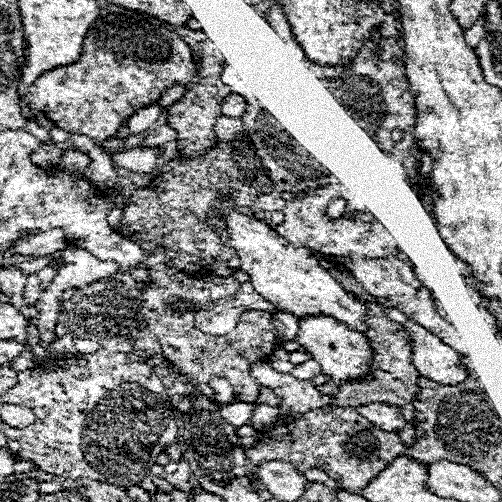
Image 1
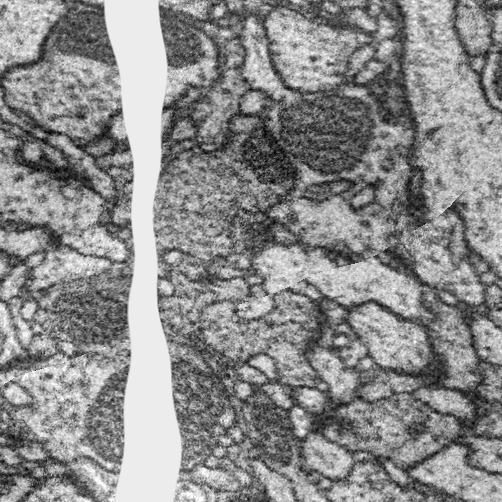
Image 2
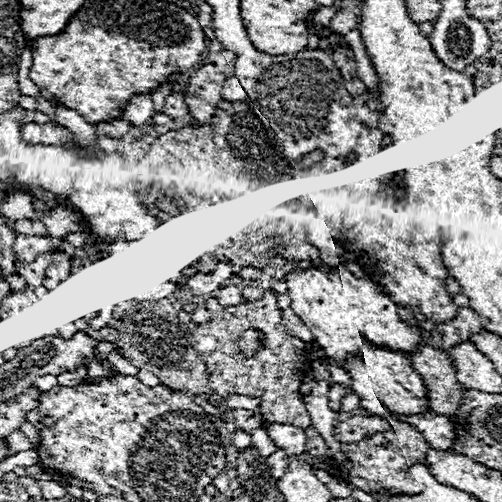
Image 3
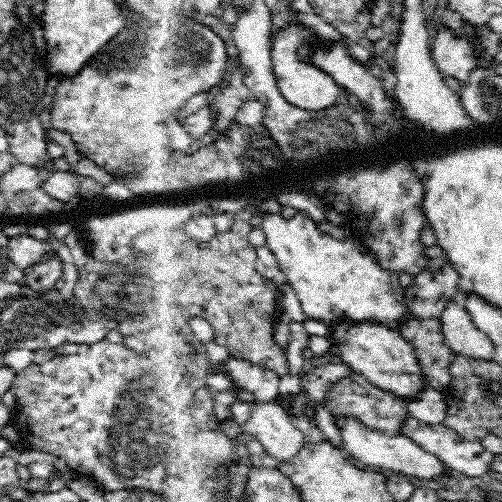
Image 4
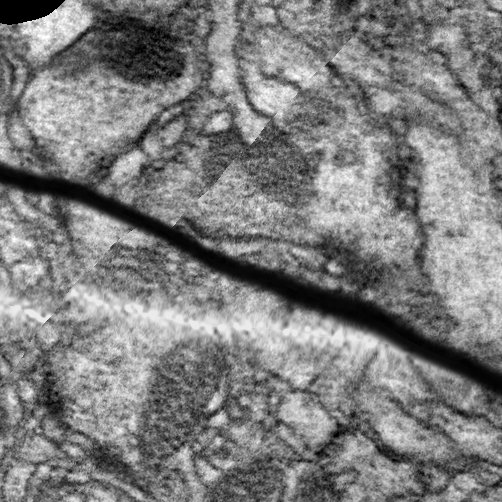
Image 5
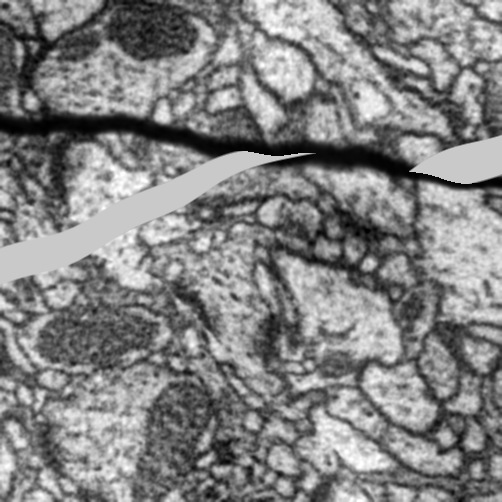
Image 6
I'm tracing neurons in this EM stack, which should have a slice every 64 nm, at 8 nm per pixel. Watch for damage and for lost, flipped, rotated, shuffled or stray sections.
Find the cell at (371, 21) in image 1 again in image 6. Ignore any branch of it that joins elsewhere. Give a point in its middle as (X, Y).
(289, 72)

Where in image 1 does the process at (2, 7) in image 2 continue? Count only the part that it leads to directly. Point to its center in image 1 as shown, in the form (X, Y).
(56, 17)

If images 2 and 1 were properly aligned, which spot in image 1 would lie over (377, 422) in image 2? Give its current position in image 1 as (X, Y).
(326, 437)

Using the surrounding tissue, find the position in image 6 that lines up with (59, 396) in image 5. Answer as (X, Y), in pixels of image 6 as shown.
(52, 446)

